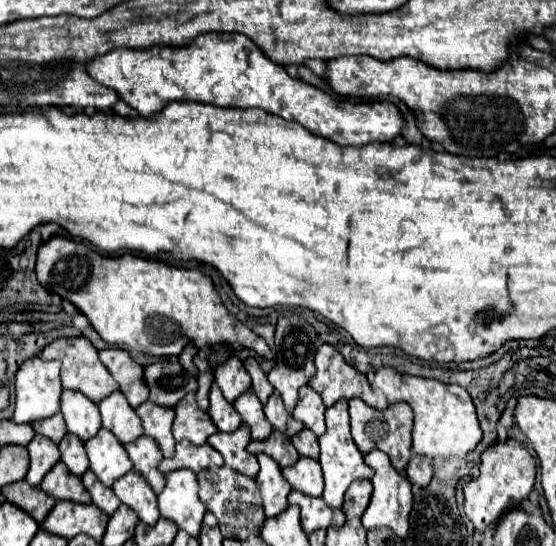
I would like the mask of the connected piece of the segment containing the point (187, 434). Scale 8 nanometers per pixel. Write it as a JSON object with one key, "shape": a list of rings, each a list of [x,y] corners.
{"shape":[[[188,393],[176,405],[176,419],[174,419],[174,425],[172,425],[172,433],[174,433],[176,441],[188,439],[194,445],[202,445],[216,431],[218,429],[212,423],[208,411],[202,411],[198,407],[196,393]]]}

